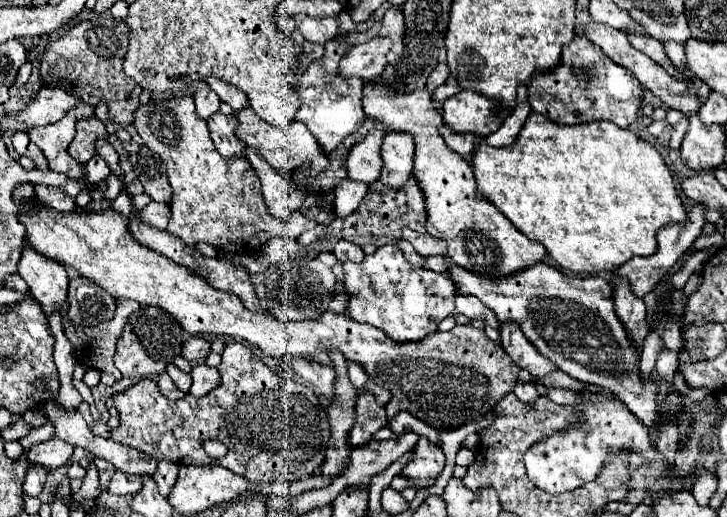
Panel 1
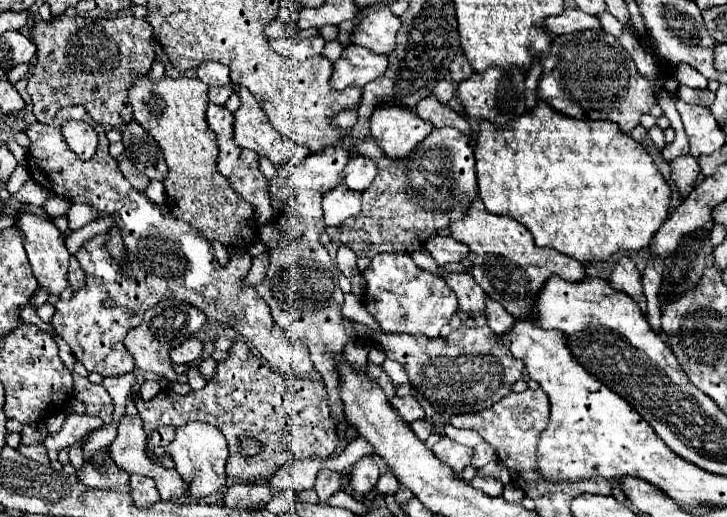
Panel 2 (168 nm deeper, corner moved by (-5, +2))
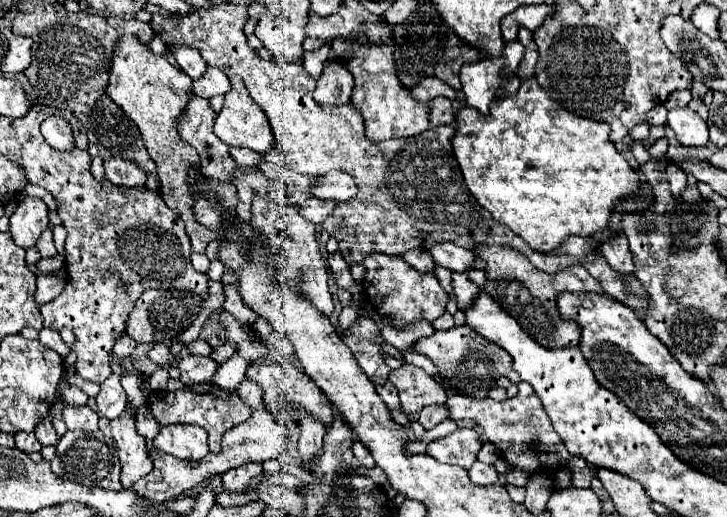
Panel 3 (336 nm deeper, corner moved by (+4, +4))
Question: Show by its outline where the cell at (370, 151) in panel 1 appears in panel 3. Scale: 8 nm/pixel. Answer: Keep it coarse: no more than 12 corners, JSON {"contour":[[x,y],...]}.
{"contour":[[330,171],[314,183],[314,197],[348,201],[358,193],[344,171]]}

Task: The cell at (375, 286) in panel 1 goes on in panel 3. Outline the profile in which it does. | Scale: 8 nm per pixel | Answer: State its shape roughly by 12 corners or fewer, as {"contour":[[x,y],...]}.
{"contour":[[368,255],[364,297],[394,327],[446,311],[436,275]]}

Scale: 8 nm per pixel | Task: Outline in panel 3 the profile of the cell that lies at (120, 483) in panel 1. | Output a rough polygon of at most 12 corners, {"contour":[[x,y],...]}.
{"contour":[[68,431],[52,471],[118,491],[120,463],[102,431]]}

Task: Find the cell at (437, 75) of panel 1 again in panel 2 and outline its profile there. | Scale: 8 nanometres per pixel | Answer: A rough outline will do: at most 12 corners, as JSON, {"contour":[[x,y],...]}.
{"contour":[[445,79],[433,88],[433,95],[447,103],[455,96],[456,85]]}

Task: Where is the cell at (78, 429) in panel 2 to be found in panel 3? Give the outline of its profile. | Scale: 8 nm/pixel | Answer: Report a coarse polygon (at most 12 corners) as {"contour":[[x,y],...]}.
{"contour":[[88,405],[64,407],[70,431],[98,431],[98,413]]}

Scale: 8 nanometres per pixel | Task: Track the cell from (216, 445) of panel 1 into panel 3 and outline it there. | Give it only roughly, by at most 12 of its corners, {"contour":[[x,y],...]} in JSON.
{"contour":[[162,425],[158,451],[188,461],[208,453],[198,425]]}

